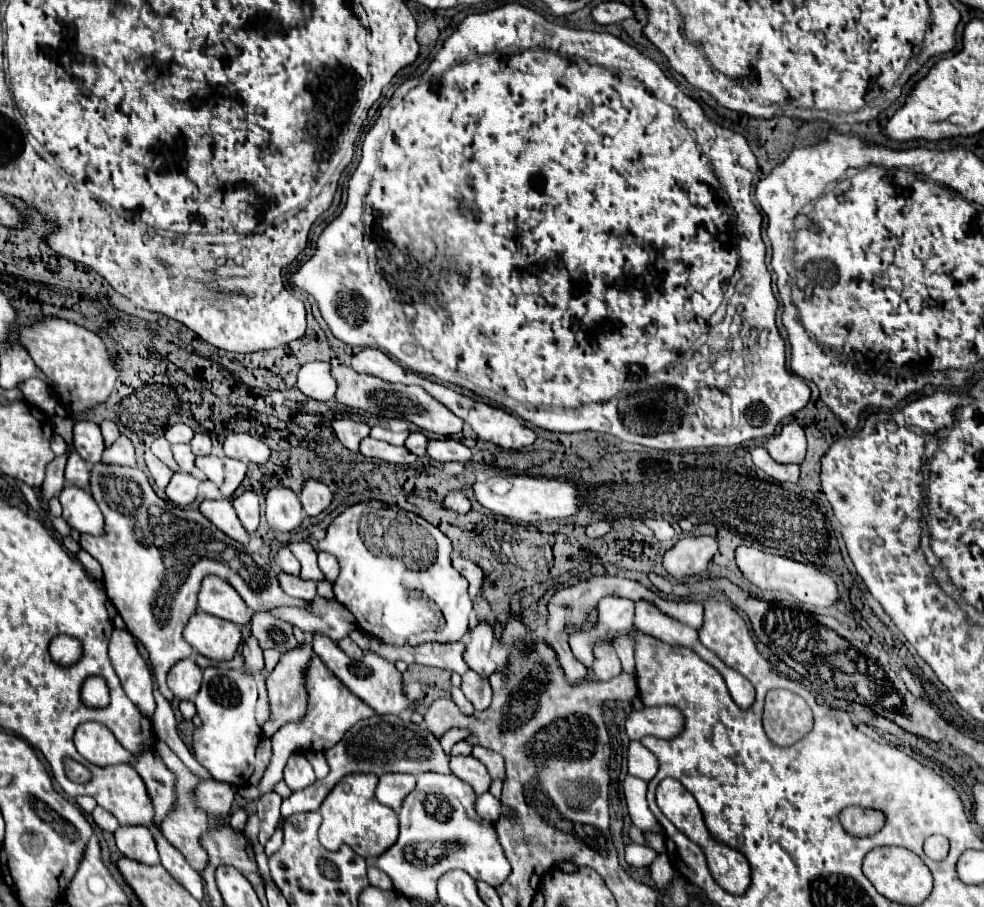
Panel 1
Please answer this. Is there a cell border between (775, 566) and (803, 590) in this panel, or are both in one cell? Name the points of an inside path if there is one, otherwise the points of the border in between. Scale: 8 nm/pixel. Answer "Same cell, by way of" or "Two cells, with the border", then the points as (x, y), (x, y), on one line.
Same cell, by way of (794, 572)

